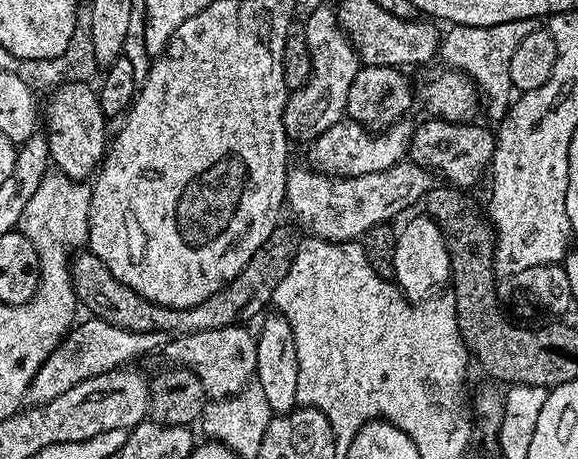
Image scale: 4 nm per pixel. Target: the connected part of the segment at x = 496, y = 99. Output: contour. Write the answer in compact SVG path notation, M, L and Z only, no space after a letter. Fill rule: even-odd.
M518 19L501 25L489 25L488 27L461 27L452 26L451 31L442 38L441 55L447 58L452 68L456 71L465 72L486 100L485 111L495 119L502 120L509 110L509 104L513 99L513 88L509 73L510 62L513 61L513 53L517 53L517 45L529 37L529 33L537 30L536 20Z

